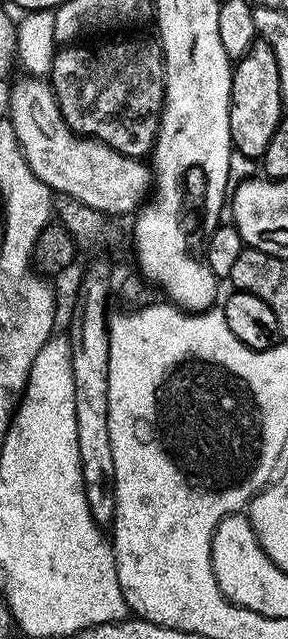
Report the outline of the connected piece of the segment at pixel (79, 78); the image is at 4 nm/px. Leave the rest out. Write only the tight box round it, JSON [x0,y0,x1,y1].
[52,39,164,159]

